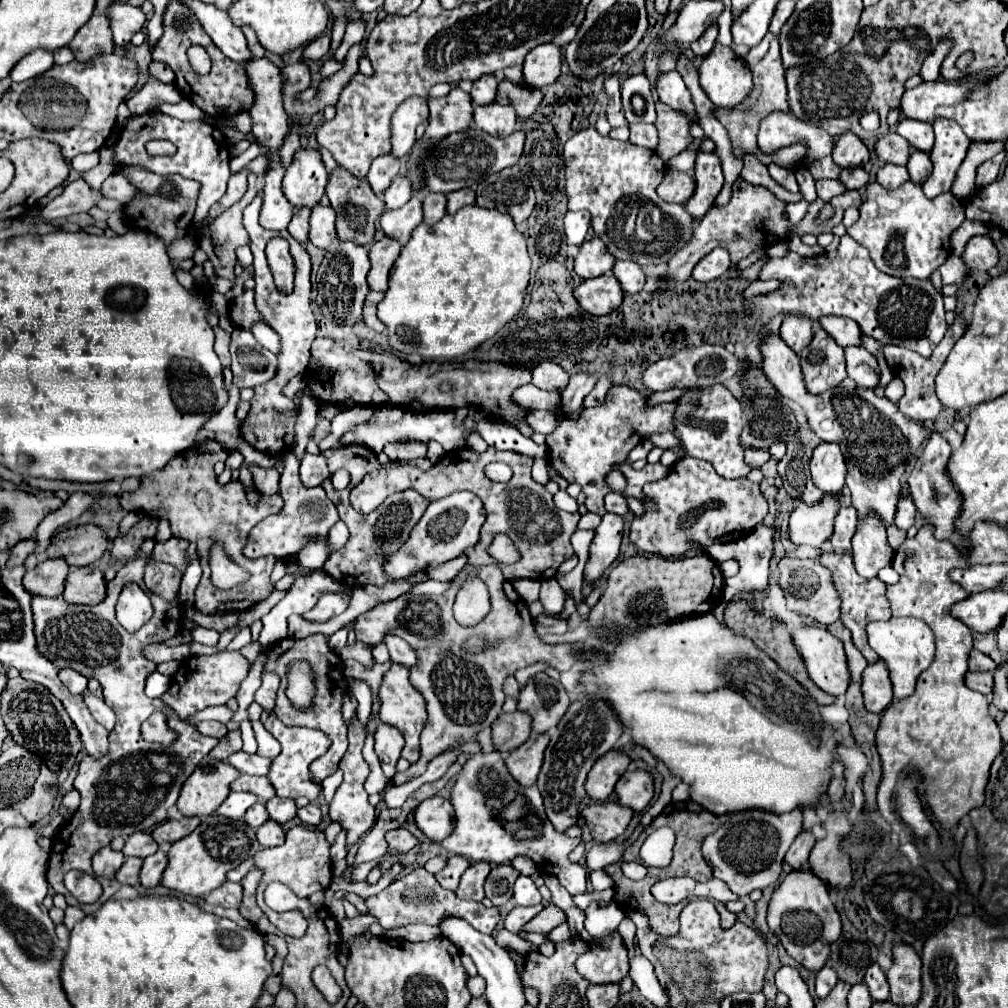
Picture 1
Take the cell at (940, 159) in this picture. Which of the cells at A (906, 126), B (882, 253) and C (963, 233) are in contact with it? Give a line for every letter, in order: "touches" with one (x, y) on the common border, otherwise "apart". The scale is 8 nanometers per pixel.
A: touches (934, 137)
B: touches (932, 197)
C: apart

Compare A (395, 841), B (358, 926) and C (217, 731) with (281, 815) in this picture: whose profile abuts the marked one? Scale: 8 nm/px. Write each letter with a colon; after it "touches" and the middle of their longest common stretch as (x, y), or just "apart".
A: apart
B: apart
C: apart

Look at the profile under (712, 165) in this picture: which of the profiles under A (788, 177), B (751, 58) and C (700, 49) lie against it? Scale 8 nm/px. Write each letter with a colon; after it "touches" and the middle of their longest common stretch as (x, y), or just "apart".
A: apart
B: apart
C: apart

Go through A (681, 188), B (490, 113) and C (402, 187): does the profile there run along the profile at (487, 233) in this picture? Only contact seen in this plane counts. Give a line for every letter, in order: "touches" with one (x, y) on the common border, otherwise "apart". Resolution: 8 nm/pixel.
A: apart
B: apart
C: apart

